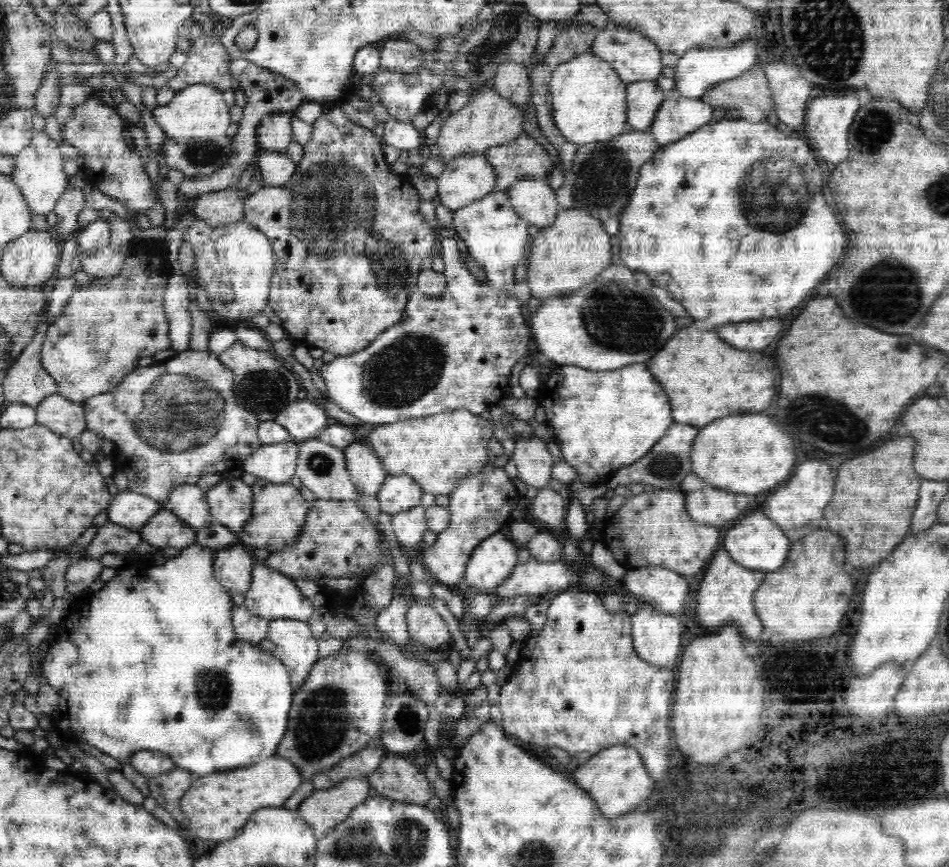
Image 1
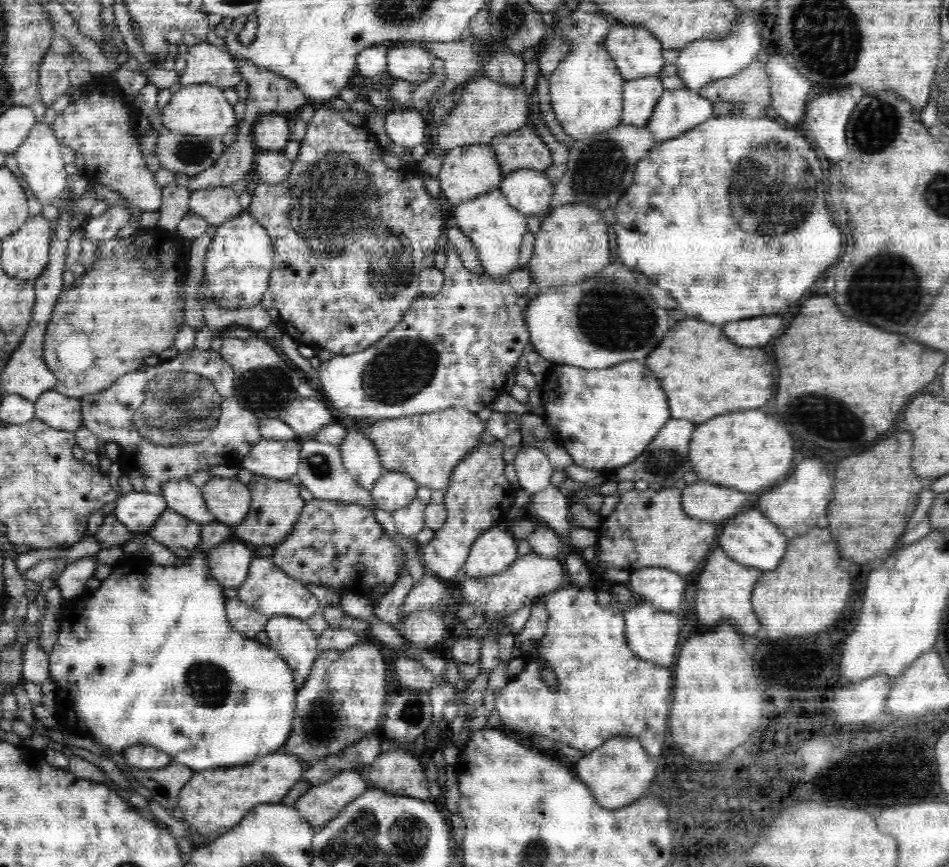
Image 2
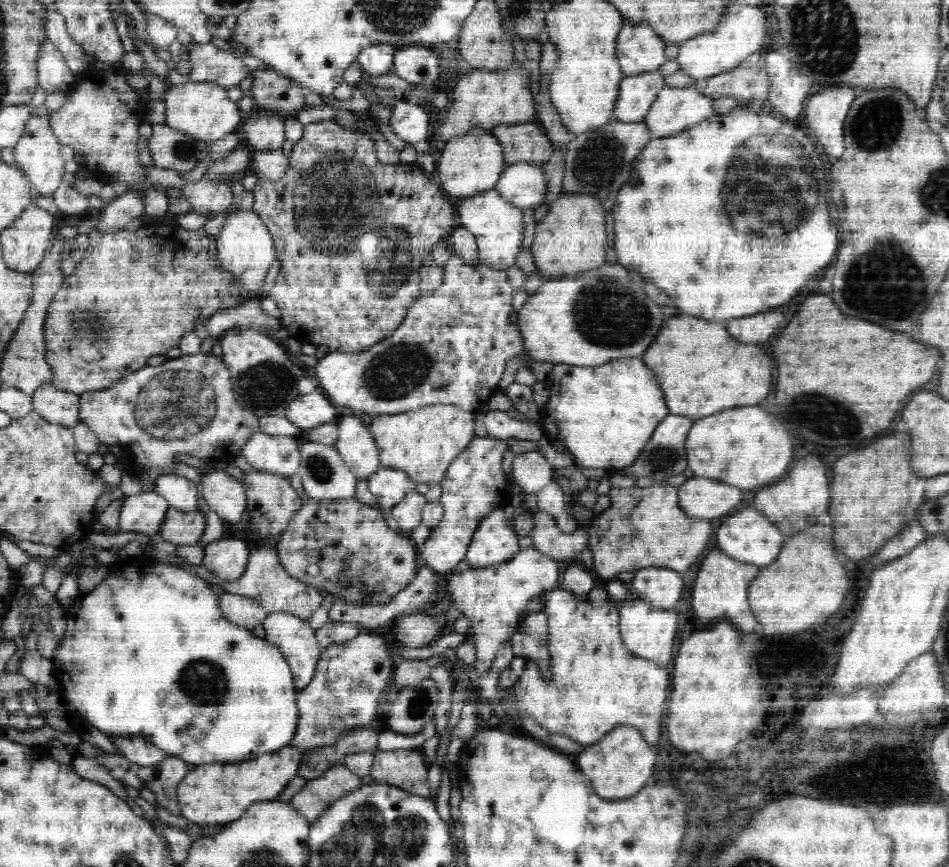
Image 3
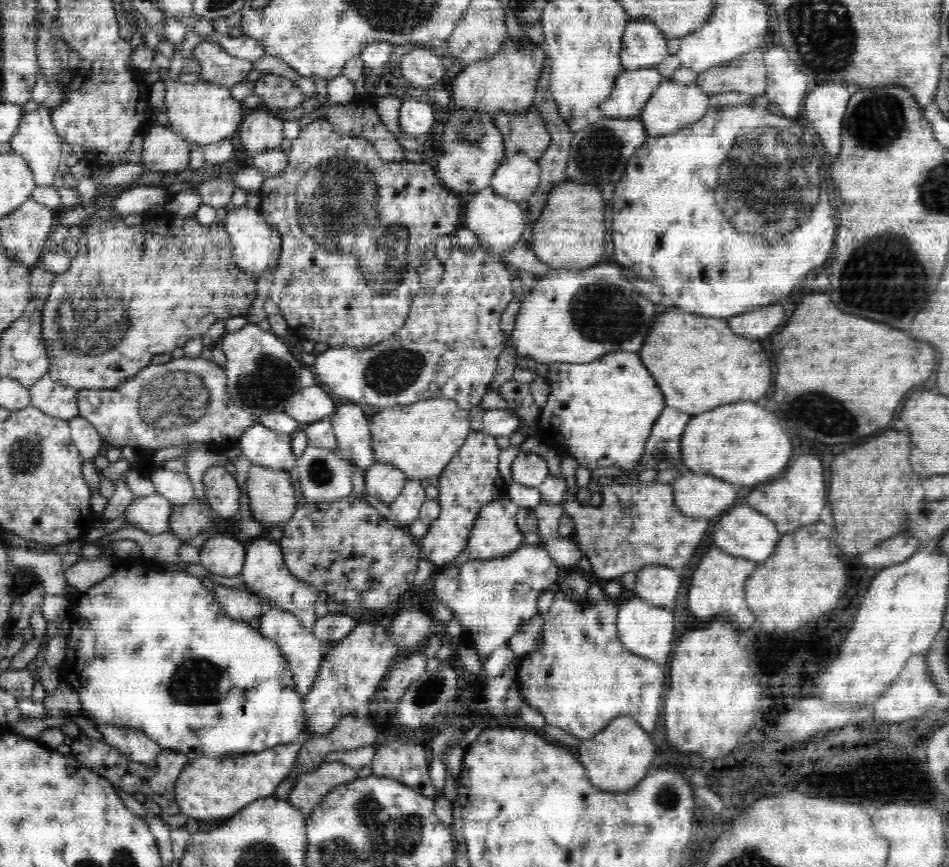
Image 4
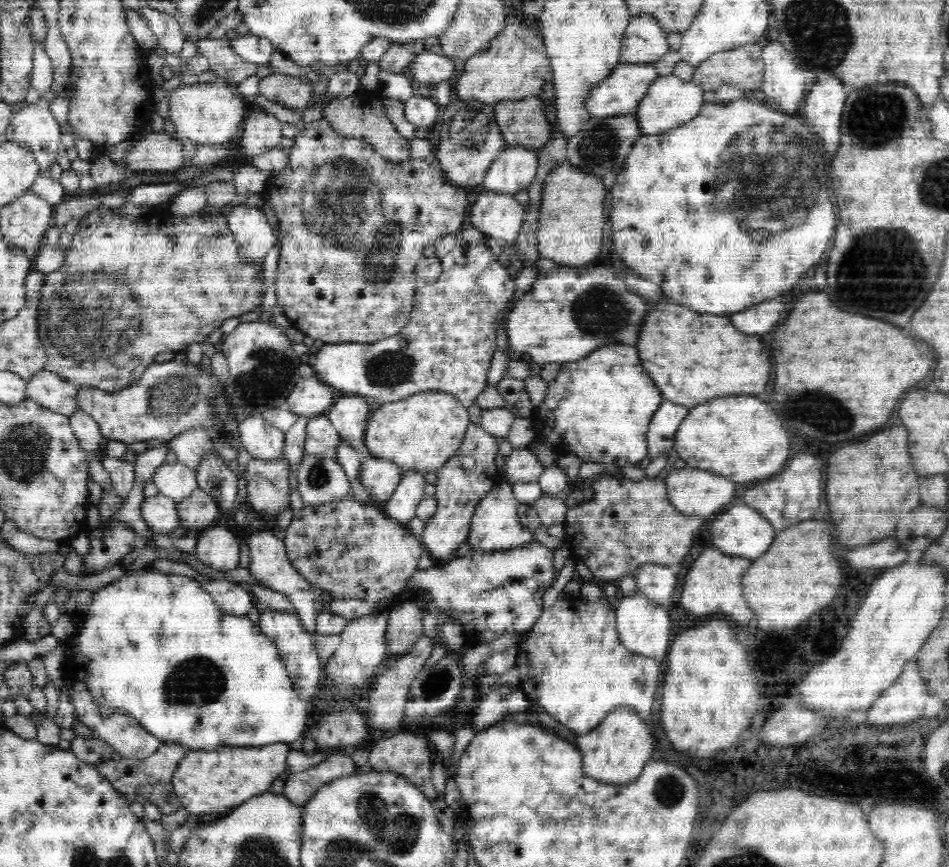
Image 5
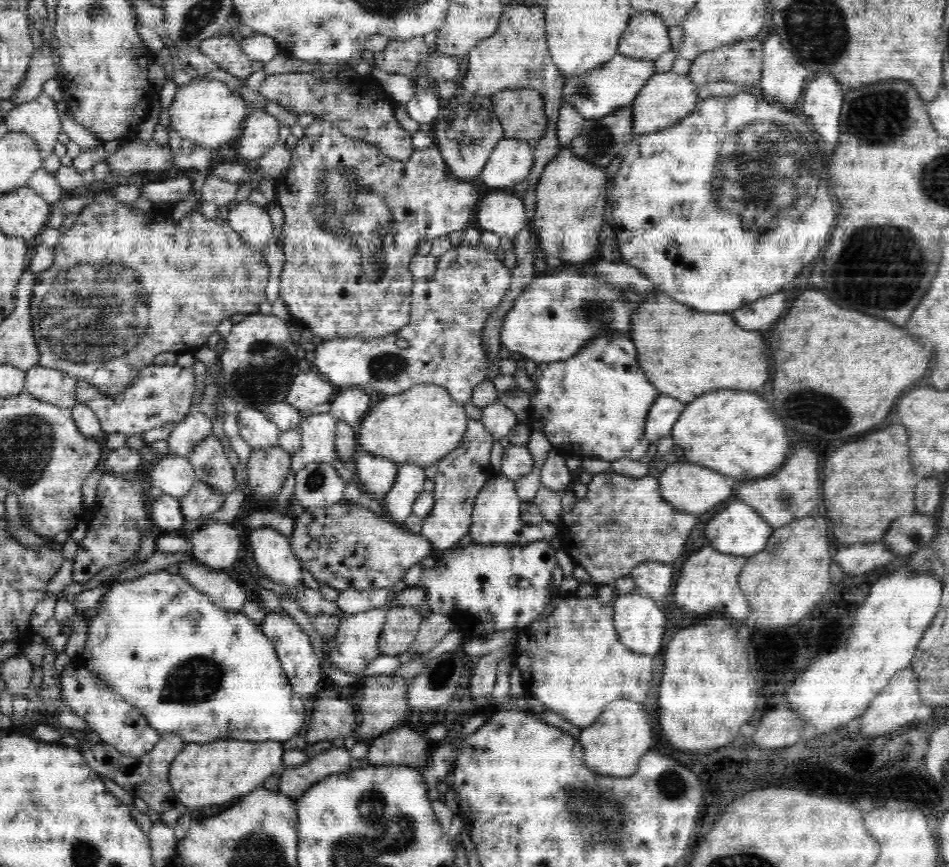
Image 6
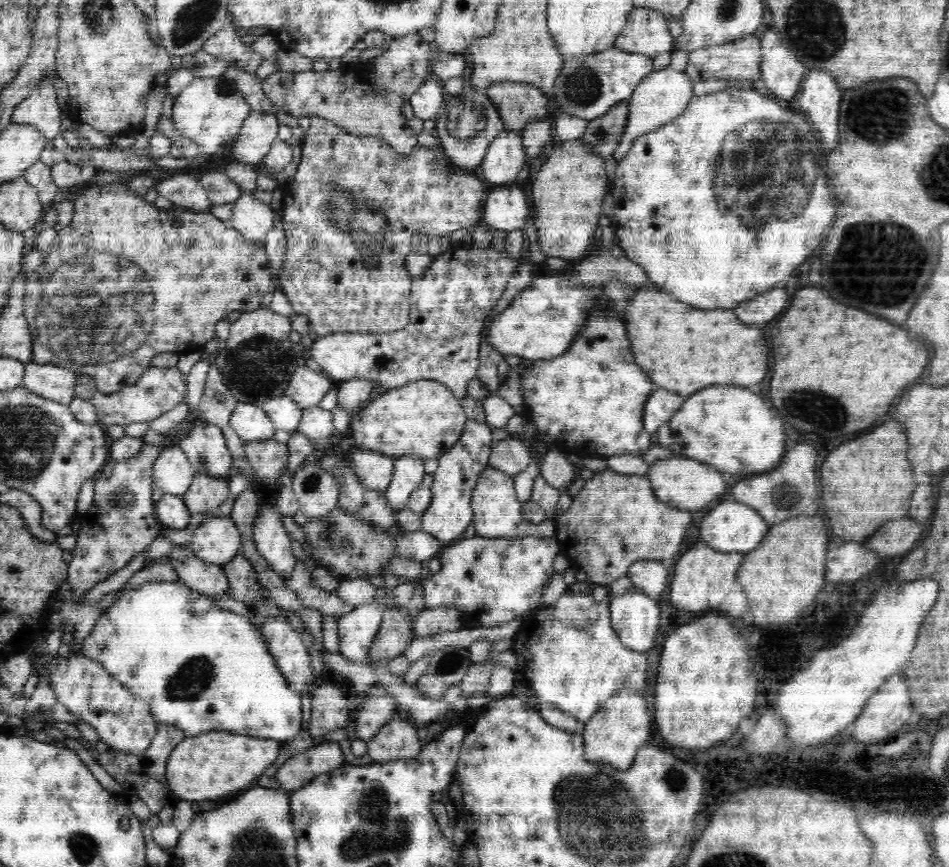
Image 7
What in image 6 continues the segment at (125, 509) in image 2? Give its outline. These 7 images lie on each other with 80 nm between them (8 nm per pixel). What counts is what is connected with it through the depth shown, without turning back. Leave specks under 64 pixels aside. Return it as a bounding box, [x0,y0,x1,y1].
[149,493,189,533]

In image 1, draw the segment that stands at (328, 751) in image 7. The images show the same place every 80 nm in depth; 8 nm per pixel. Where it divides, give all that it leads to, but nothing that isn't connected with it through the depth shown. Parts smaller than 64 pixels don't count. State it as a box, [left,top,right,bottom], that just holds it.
[297,778,369,840]

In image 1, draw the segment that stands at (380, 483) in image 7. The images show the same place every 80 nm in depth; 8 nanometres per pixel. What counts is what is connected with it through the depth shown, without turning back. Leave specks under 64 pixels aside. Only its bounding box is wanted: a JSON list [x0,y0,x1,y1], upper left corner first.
[376,475,423,514]

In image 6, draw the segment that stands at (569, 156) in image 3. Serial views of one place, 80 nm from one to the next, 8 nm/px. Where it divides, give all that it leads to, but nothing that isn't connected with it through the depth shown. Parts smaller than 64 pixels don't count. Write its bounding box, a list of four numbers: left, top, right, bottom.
[566,106,635,169]

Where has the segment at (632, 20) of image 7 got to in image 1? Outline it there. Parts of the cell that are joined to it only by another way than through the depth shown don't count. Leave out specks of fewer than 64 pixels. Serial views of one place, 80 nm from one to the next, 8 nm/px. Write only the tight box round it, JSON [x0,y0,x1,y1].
[590,22,662,84]

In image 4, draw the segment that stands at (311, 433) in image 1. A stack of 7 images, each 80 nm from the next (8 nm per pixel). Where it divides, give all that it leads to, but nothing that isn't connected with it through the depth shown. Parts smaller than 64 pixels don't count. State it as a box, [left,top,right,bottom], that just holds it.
[284,383,336,426]

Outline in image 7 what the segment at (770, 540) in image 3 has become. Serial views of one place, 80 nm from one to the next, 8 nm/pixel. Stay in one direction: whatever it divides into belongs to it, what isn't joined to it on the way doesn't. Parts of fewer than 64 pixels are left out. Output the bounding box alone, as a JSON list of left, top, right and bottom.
[702,502,770,552]

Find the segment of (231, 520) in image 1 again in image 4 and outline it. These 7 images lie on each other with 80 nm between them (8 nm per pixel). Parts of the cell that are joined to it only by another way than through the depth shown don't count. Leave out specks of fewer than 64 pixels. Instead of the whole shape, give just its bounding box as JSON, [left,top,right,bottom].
[202,466,240,518]

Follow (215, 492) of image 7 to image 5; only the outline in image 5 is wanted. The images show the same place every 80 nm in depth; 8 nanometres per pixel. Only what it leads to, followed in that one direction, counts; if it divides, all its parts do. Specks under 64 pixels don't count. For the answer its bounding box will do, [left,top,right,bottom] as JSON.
[177,488,219,534]

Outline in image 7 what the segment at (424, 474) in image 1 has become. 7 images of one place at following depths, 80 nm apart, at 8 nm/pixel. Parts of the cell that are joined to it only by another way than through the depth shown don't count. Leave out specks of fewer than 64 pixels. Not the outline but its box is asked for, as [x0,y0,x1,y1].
[350,380,467,461]

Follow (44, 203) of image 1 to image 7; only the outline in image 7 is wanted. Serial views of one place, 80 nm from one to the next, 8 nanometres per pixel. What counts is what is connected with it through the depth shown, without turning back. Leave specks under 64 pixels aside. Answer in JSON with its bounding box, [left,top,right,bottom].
[10,72,62,144]

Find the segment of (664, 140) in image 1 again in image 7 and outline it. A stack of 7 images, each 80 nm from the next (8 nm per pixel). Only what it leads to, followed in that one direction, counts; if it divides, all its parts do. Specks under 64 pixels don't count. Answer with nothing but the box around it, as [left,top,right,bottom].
[614,66,695,163]

